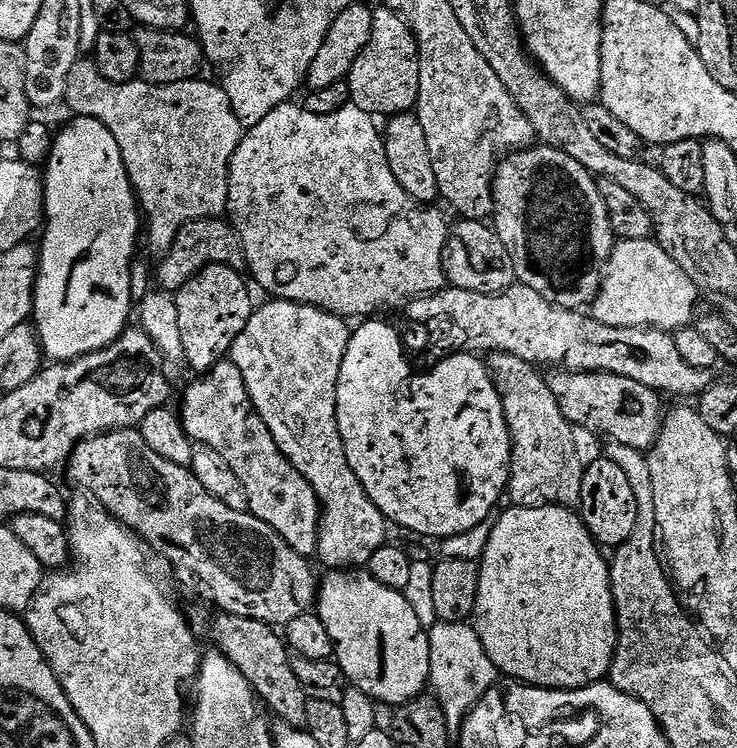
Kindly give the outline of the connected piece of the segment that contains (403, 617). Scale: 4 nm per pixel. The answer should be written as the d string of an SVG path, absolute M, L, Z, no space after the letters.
M332 570L327 573L328 577L321 579L318 584L318 614L322 618L322 622L326 626L326 630L330 630L330 638L334 649L334 659L340 665L340 669L344 672L345 681L351 687L362 690L377 705L392 704L391 706L399 706L410 702L416 696L421 695L429 687L430 681L430 642L428 641L428 633L425 625L420 625L420 616L412 609L412 604L407 599L405 593L398 590L390 590L390 586L382 586L382 582L378 582L378 578L374 578L367 570Z

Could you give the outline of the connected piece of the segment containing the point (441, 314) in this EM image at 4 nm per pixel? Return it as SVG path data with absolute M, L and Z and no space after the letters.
M519 282L504 292L478 294L474 290L462 290L445 286L431 296L417 296L407 305L406 311L428 331L428 344L436 358L449 354L495 354L505 352L514 358L522 358L533 366L549 364L549 369L563 370L573 374L581 372L609 372L622 374L622 378L634 378L642 386L650 386L656 392L672 396L699 397L714 382L712 372L690 366L678 354L673 333L662 328L615 328L598 322L590 314L571 308L559 308L546 302L538 290Z

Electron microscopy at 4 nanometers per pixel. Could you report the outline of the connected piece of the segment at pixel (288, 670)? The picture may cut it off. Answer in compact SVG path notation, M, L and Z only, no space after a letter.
M220 612L212 624L212 640L215 651L232 663L244 675L246 682L255 690L265 709L279 723L288 724L291 728L307 729L306 706L309 699L302 690L292 669L292 656L285 637L280 636L271 624L263 624L254 618L242 618L238 614Z

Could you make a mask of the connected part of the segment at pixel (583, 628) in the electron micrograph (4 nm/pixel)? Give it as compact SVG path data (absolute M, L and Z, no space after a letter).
M542 504L540 508L518 508L508 506L501 511L498 522L490 534L490 542L486 542L486 550L480 555L480 577L478 578L478 598L476 609L472 611L471 623L476 629L482 646L486 646L486 654L490 654L490 662L494 662L497 673L506 675L513 681L522 684L532 684L535 688L585 688L591 684L599 684L612 671L612 659L616 653L616 607L610 574L612 573L609 561L606 559L601 545L590 534L584 524L584 517L579 511L571 507L558 504Z

